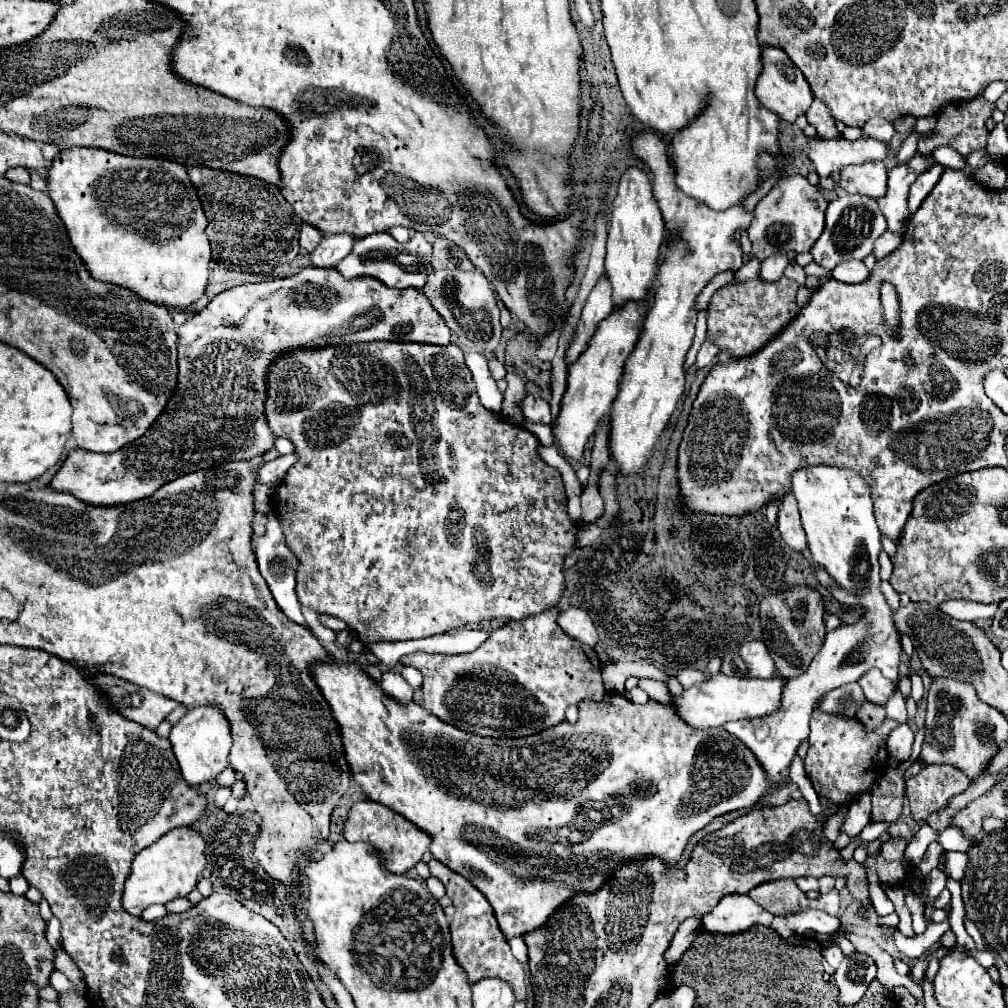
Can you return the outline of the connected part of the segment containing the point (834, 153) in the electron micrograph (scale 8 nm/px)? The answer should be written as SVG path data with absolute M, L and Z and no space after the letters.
M844 136L832 140L816 138L806 146L806 156L814 164L818 176L830 176L850 164L886 160L888 154L890 146L872 136L860 136L858 140L848 140Z

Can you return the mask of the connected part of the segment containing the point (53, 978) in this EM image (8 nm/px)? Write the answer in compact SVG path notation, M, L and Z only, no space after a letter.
M54 970L52 974L50 974L50 978L48 978L48 984L56 990L56 992L66 992L66 990L74 990L74 986L70 984L70 980L66 980L64 978L64 974L62 972L58 972L58 970Z

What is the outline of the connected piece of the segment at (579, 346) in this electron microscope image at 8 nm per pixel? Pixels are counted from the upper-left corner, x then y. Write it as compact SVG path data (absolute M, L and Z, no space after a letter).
M600 278L594 290L588 296L588 302L582 310L576 334L566 350L566 364L572 364L588 346L590 338L594 336L598 324L612 312L612 288L606 278Z

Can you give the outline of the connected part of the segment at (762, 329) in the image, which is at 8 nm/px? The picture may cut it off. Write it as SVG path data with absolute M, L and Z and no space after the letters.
M784 276L772 284L754 278L744 284L728 284L716 290L710 300L708 338L718 344L720 352L730 352L730 358L754 354L796 316L796 292L798 284Z

